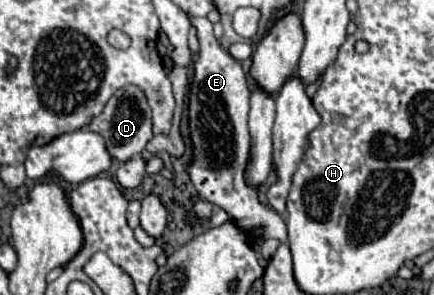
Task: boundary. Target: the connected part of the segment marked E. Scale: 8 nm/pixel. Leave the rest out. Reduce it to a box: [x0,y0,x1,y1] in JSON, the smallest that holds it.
[187,18,287,242]

